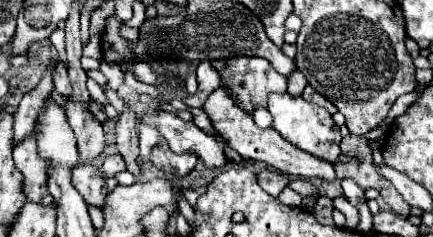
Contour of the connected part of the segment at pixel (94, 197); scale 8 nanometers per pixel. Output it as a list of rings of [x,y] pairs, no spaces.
[[[76,166],[72,172],[72,184],[84,196],[84,202],[88,206],[104,208],[108,196],[106,178],[96,166]]]

